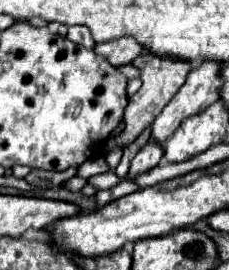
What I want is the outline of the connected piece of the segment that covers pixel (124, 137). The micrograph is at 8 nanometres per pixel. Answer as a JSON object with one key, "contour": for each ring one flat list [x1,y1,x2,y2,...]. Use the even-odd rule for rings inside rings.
{"contour":[[142,53,138,55,132,65,136,65,136,69,140,71,140,79,142,79,142,87,138,89,138,93,134,93,130,99,128,99,128,107,124,111,124,129,114,135,114,137,108,137,106,143,104,143,104,155,110,153,112,149,120,147,128,147,152,121,154,117,164,109,164,105,176,95,176,91,184,85,186,81,186,75,190,71,190,63,188,61,178,61,178,59,166,59,166,57,158,57,158,55,152,55,152,53]]}

